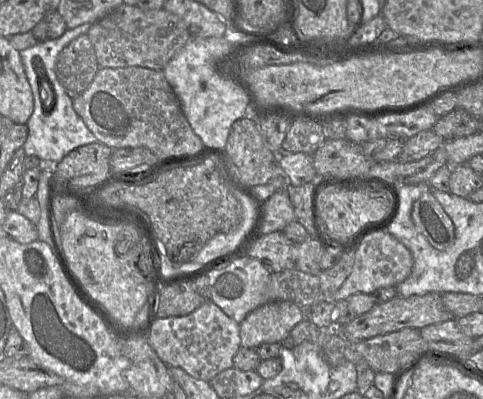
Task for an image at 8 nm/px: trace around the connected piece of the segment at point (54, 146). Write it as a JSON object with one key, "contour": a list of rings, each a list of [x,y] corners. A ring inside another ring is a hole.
{"contour":[[[91,24],[68,29],[61,37],[38,42],[20,51],[24,71],[33,94],[34,109],[27,121],[28,137],[23,145],[26,156],[37,156],[44,164],[55,165],[72,150],[98,142],[82,118],[75,112],[72,102],[56,75],[56,62],[60,52],[74,39],[88,34]]]}

